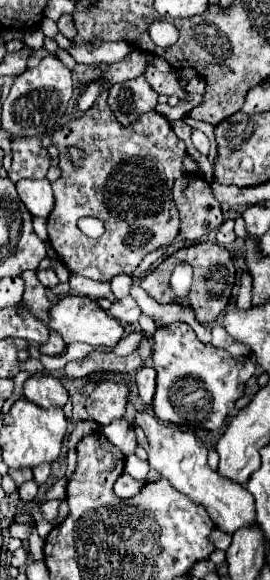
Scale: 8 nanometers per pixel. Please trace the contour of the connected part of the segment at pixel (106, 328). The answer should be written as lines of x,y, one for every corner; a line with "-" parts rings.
68,295
52,305
50,327
62,335
66,345
78,341
92,347
114,347
122,339
122,333
124,333
124,325
118,319
110,317
104,309
100,309
94,299
78,297
78,295

